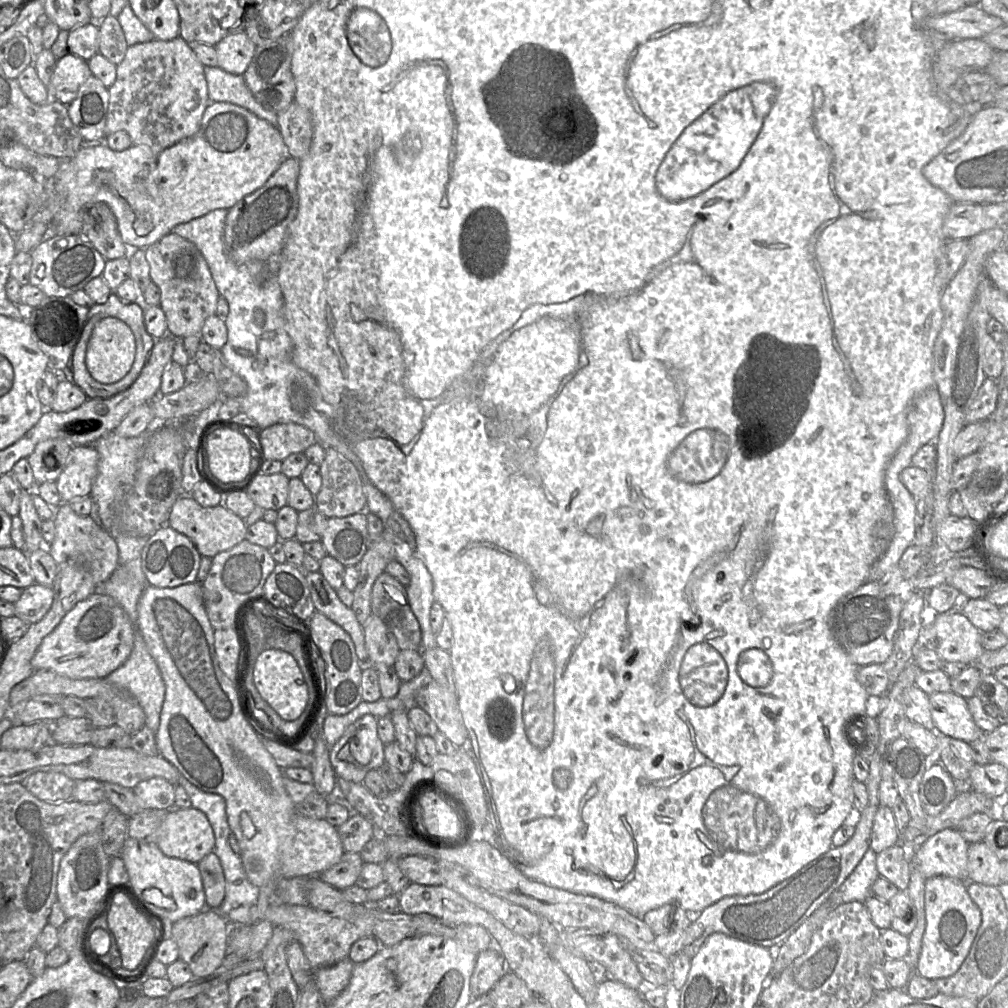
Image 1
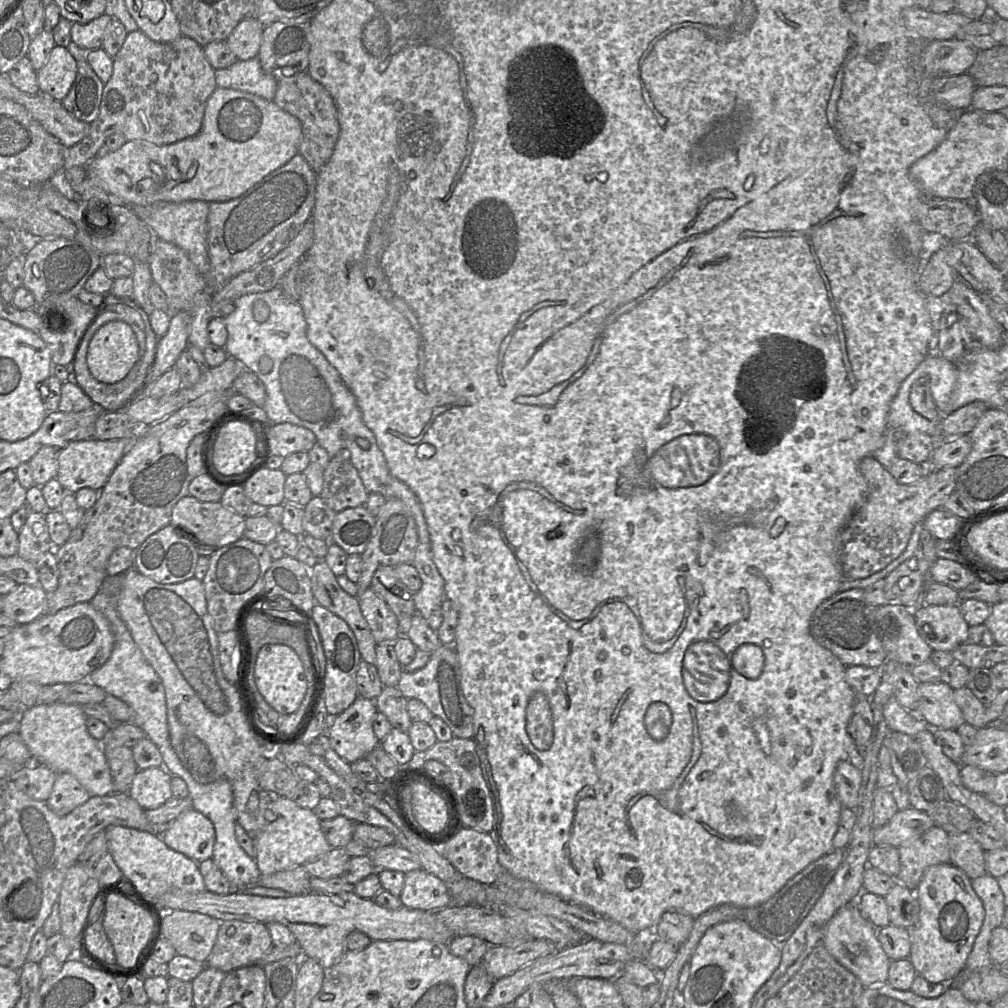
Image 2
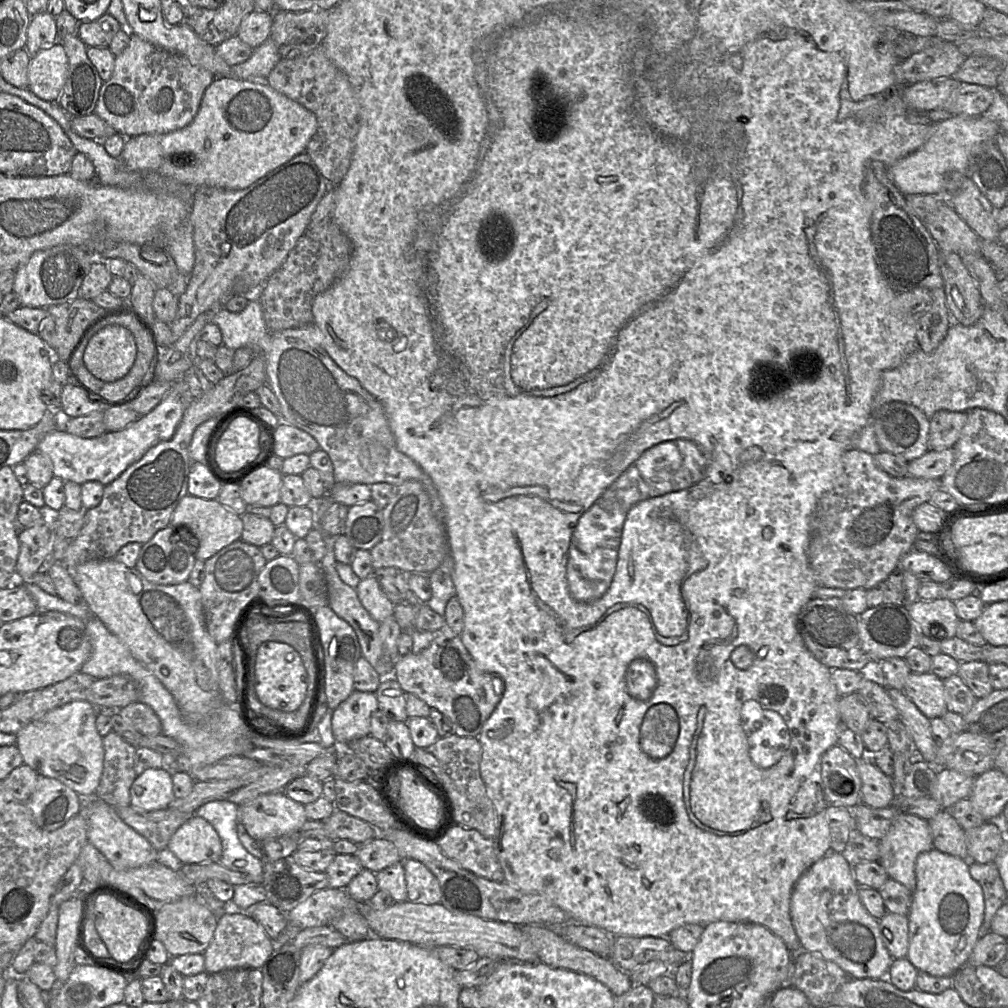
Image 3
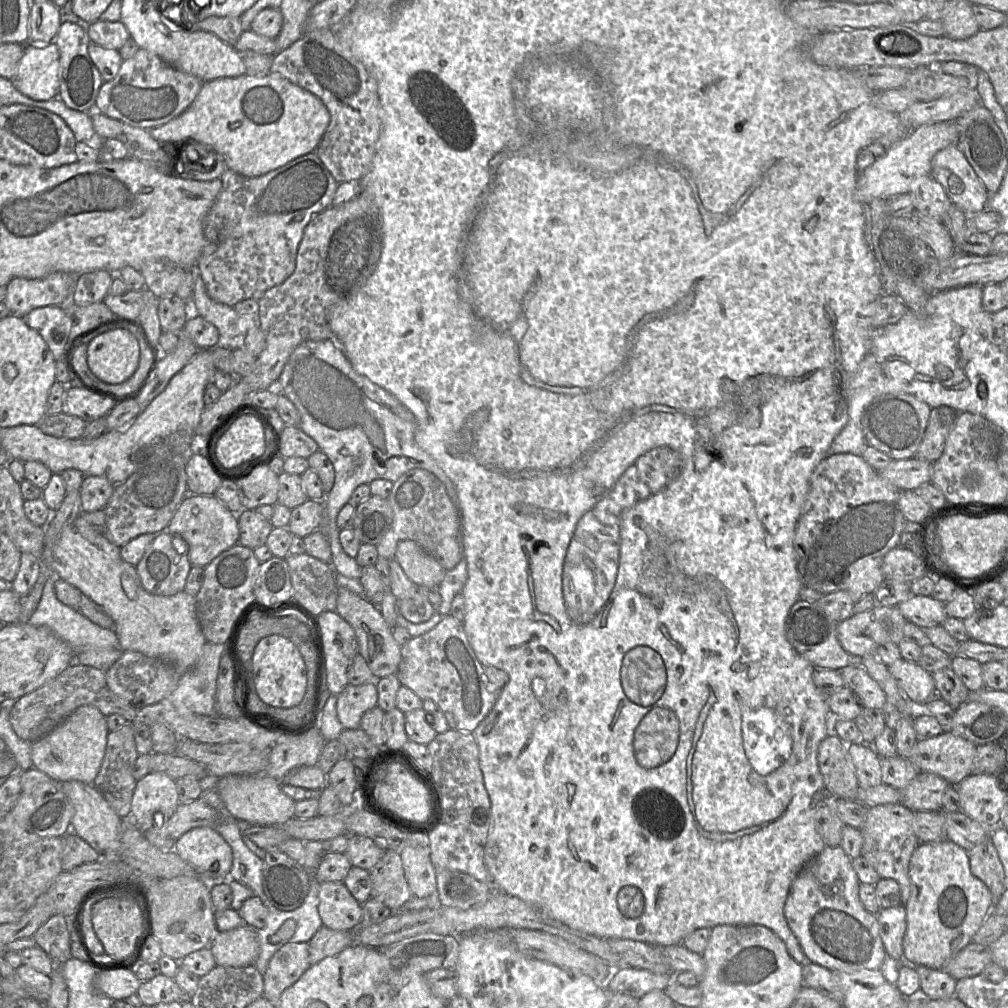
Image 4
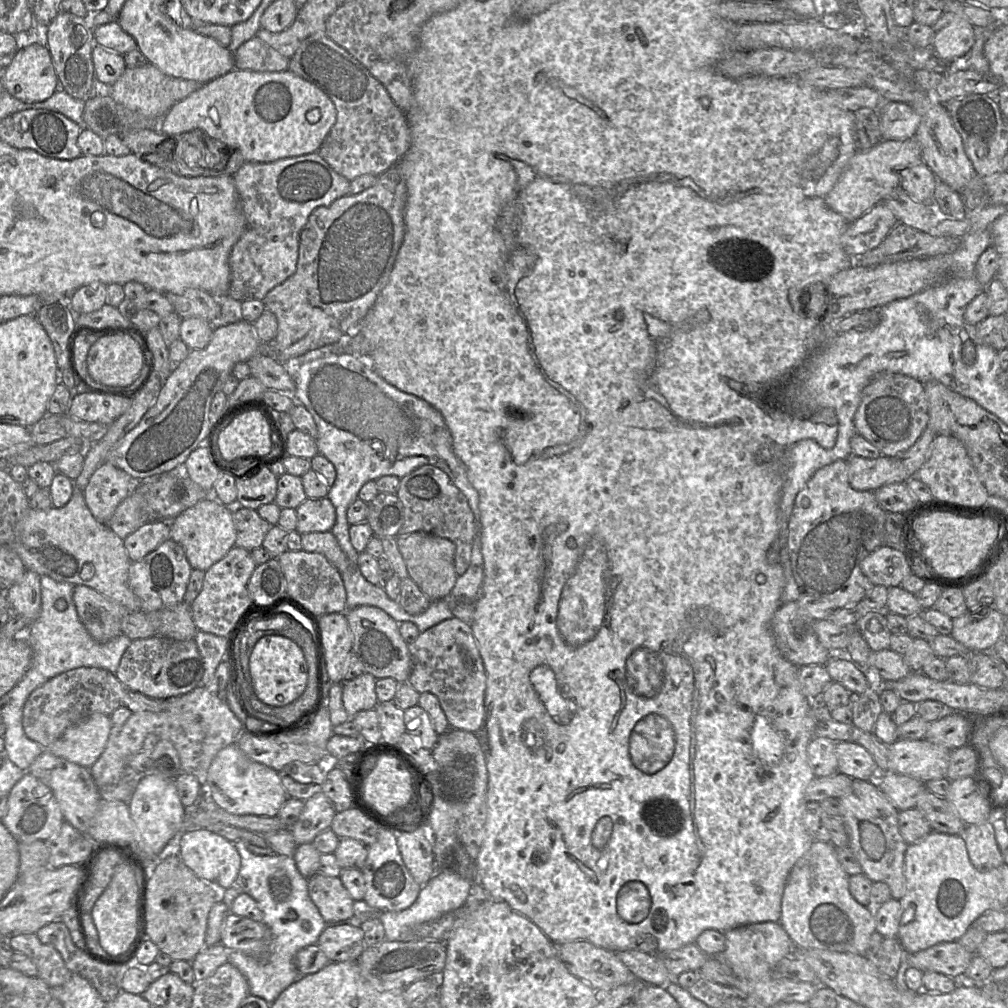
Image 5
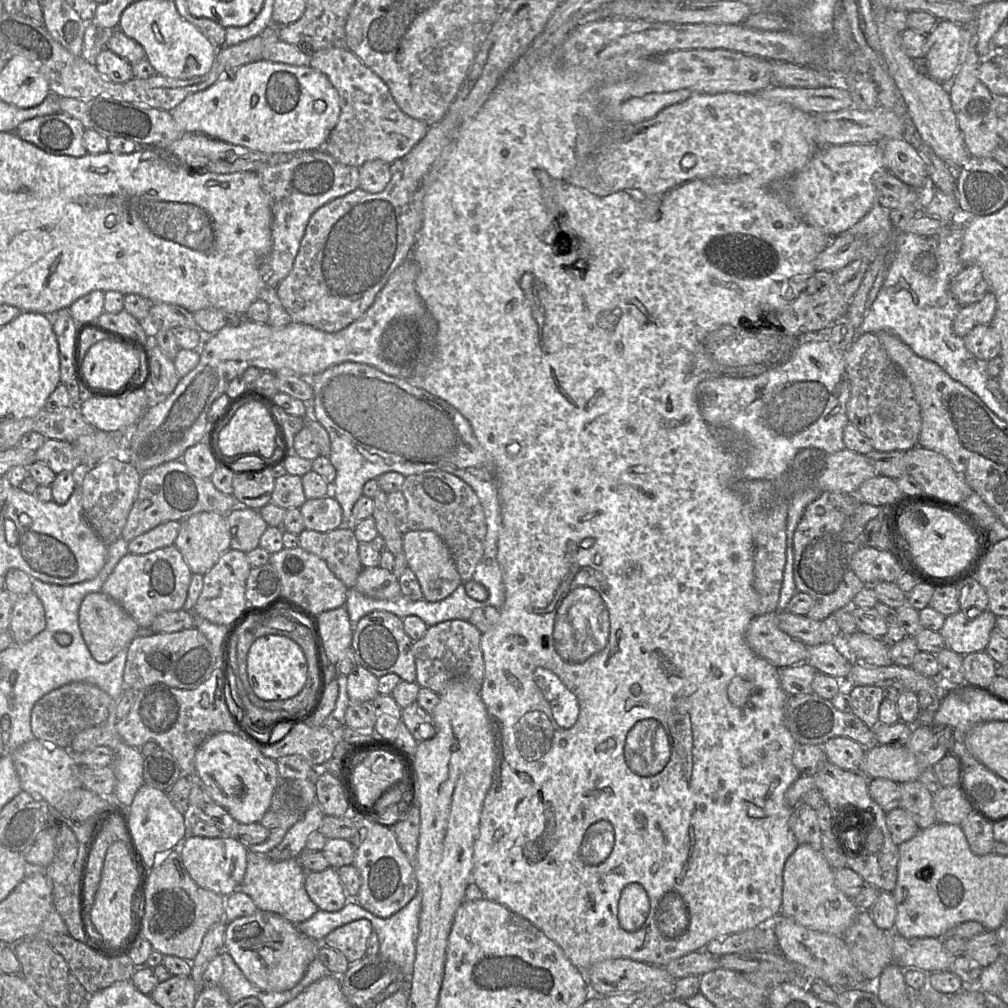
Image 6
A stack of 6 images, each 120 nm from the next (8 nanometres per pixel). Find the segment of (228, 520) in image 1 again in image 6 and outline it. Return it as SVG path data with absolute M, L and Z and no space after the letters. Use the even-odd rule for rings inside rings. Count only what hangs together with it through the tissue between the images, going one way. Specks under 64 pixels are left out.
M200 512L181 521L181 528L174 545L182 554L189 569L194 574L206 574L220 556L230 549L230 533L226 515L215 512Z

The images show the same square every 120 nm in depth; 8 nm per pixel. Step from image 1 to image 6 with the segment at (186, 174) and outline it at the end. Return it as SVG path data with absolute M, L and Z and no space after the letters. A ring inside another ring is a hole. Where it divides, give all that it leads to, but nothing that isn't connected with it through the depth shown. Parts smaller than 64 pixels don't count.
M258 60L224 75L205 90L190 94L170 113L185 133L201 133L252 151L275 154L322 149L338 123L341 107L338 91L322 72L309 66Z

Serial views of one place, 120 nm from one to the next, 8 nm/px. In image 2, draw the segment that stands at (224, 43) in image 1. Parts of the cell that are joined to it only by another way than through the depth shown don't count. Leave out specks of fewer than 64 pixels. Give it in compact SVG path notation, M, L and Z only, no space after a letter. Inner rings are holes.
M255 18L242 20L230 33L226 43L237 60L249 60L257 57L264 27Z

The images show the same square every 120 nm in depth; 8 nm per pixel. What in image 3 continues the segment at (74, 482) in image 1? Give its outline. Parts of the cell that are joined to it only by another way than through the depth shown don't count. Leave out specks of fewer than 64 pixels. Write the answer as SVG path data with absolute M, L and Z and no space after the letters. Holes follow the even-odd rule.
M180 379L172 383L169 392L153 410L124 429L106 432L94 438L82 438L64 430L54 430L39 441L36 451L49 457L54 477L64 482L73 481L81 485L88 481L98 481L107 486L140 460L151 447L171 439L184 411L193 400L187 384Z

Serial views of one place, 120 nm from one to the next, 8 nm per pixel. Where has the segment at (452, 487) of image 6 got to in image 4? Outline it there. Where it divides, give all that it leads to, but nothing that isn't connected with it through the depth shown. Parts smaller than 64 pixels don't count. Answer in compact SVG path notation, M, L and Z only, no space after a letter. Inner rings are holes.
M421 468L407 471L394 482L388 499L393 510L393 523L376 545L380 558L392 560L398 543L412 540L432 555L446 571L458 565L462 558L460 512L449 498L445 485L433 473Z

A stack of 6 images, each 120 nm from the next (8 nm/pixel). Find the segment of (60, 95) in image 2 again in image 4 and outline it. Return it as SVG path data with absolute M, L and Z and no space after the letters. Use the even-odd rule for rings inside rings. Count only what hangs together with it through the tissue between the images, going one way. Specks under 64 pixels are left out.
M28 41L24 54L18 64L16 74L10 79L14 86L25 96L39 101L58 98L60 86L59 49L54 42Z

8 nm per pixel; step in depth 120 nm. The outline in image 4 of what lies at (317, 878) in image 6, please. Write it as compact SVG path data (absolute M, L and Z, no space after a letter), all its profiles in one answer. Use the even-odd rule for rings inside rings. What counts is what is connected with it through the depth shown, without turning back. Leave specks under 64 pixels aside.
M343 882L319 884L318 913L323 926L332 930L355 931L362 920L362 904L352 896Z

